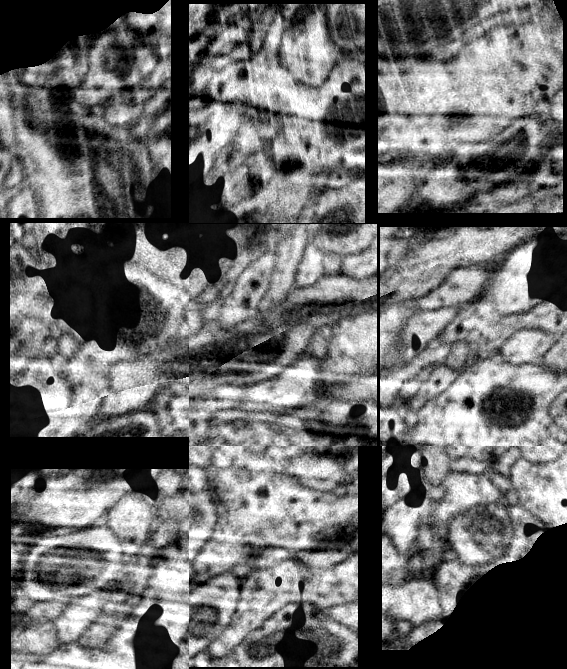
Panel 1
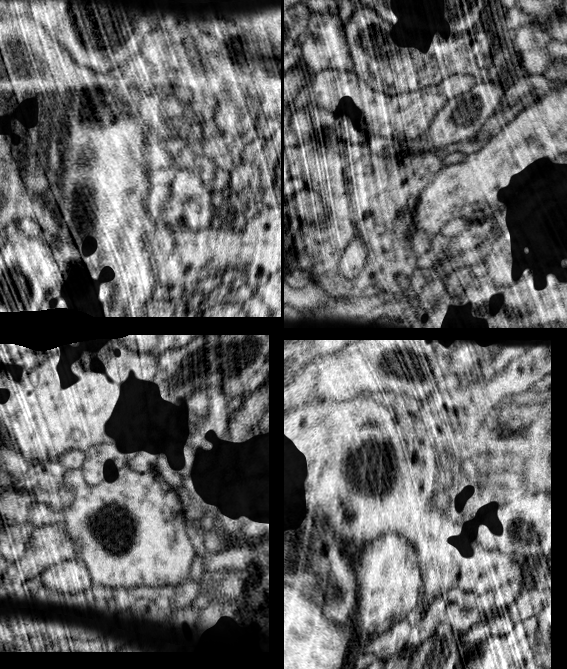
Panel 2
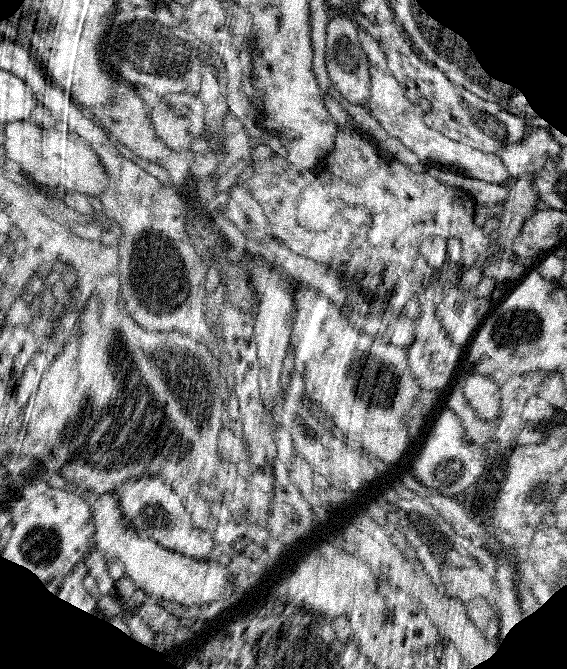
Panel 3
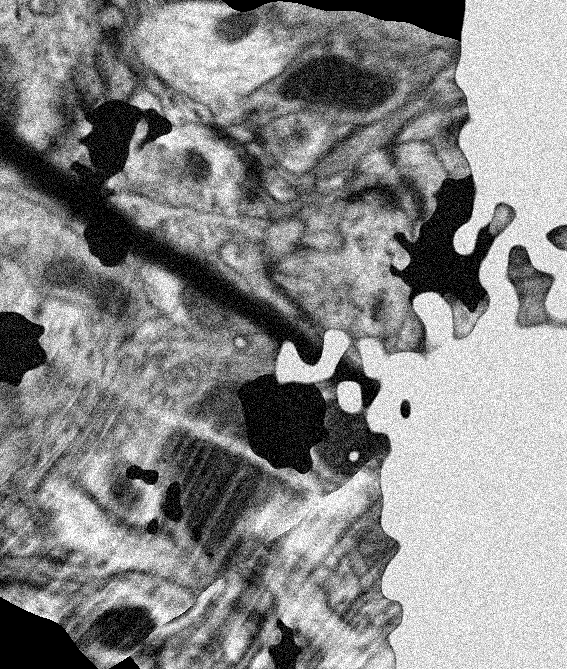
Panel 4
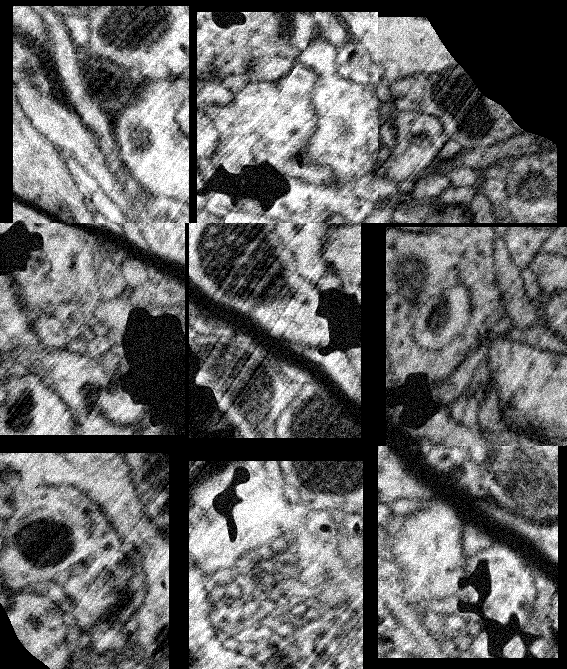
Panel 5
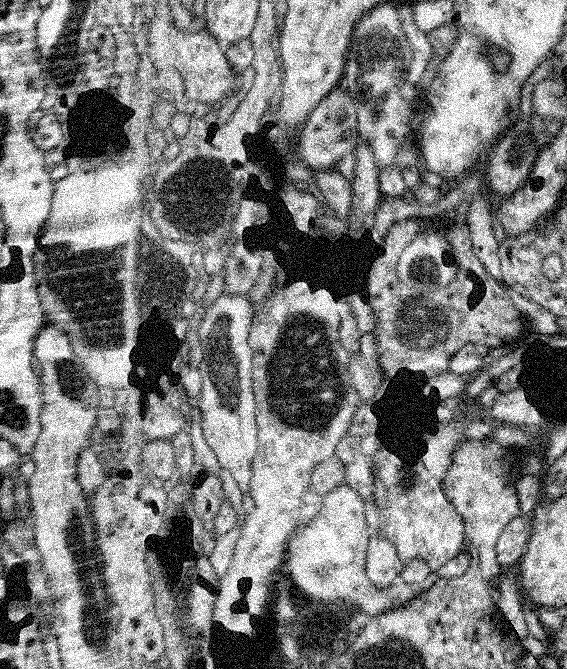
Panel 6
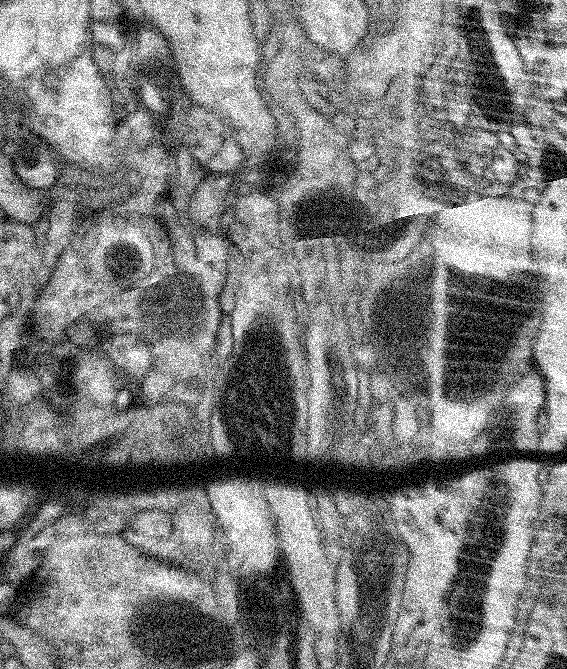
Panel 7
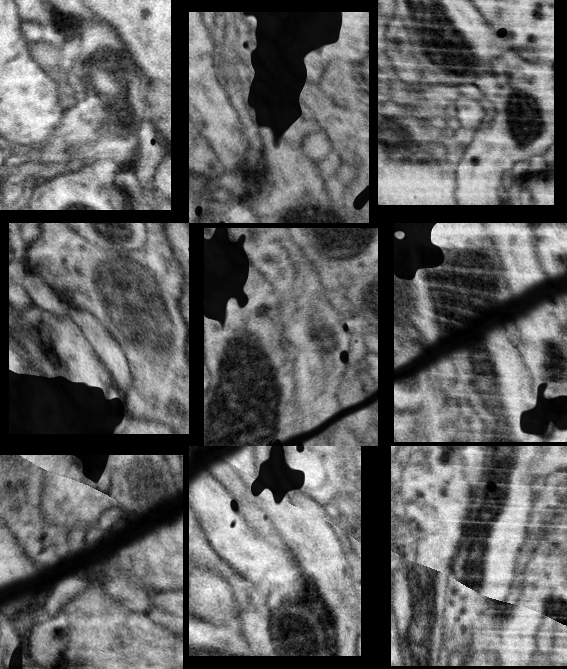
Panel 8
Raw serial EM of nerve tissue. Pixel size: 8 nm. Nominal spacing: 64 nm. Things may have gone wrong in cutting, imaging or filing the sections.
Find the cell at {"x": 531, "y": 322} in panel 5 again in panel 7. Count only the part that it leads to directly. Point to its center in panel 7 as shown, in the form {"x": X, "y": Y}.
{"x": 61, "y": 219}

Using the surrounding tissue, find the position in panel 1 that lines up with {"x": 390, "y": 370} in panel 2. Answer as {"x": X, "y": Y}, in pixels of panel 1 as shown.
{"x": 356, "y": 203}

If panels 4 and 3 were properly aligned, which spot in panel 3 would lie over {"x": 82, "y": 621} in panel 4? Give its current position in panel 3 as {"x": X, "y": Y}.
{"x": 52, "y": 577}

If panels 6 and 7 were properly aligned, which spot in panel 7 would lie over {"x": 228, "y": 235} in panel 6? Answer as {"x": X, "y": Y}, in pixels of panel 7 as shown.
{"x": 335, "y": 251}

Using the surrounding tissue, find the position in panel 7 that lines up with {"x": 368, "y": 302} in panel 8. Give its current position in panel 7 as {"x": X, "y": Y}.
{"x": 380, "y": 320}

